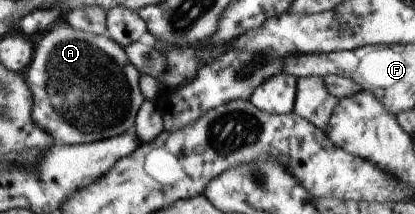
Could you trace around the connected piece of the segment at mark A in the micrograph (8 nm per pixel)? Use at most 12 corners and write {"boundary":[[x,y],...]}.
{"boundary":[[63,23],[22,74],[55,145],[136,135],[141,74]]}

